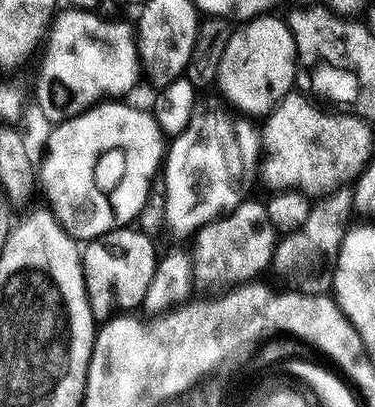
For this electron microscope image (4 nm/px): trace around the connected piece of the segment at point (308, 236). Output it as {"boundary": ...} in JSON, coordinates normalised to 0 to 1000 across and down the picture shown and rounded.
{"boundary":[[[896,464],[883,477],[864,484],[845,484],[832,496],[827,511],[827,531],[816,531],[805,560],[795,560],[784,570],[755,577],[736,597],[736,614],[725,622],[723,671],[736,671],[736,683],[771,713],[784,713],[795,722],[875,722],[885,710],[885,671],[896,656],[896,631],[901,629],[901,609],[917,587],[917,568],[933,553],[933,538],[944,526],[944,499],[939,494],[936,464]]]}

